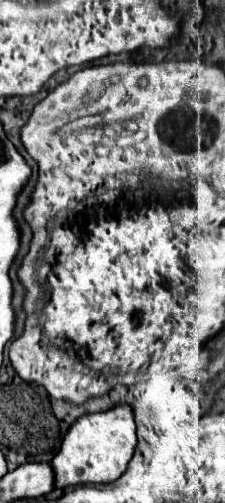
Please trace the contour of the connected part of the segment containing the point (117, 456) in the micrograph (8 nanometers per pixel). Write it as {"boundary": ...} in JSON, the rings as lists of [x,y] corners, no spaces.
{"boundary":[[[117,404],[117,408],[109,408],[105,412],[95,412],[89,416],[81,416],[67,430],[61,450],[51,460],[55,470],[55,486],[75,486],[75,484],[99,484],[117,480],[135,450],[137,444],[137,424],[135,412],[129,404]]]}

